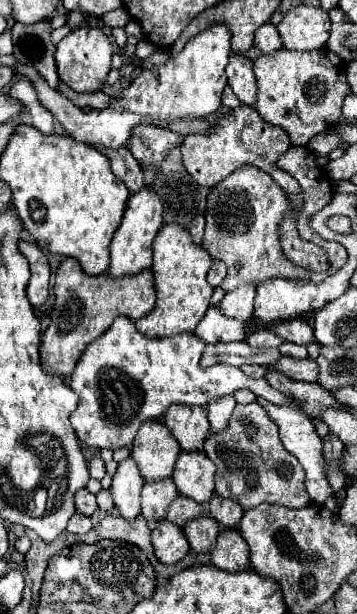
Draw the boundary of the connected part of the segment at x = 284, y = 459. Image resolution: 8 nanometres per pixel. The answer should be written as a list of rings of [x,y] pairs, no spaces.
[[[259,402],[237,404],[225,430],[205,438],[205,454],[215,462],[215,492],[223,498],[237,500],[245,510],[263,502],[287,508],[305,508],[309,496],[305,490],[305,472],[299,460],[285,450],[277,424],[267,416]]]

